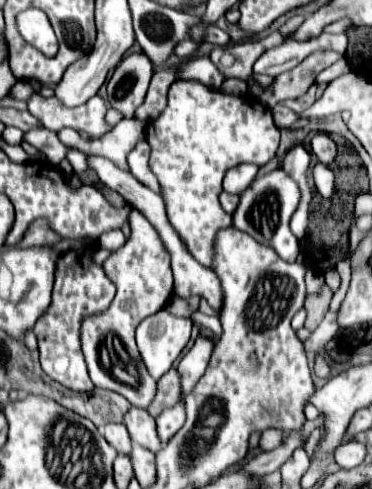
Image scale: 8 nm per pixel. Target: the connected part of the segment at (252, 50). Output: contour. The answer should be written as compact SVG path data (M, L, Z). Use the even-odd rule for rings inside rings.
M272 32L270 36L262 40L246 40L246 42L236 42L230 46L216 46L210 50L210 60L214 66L222 72L224 78L242 78L248 84L252 84L252 94L258 96L262 92L262 86L256 84L252 76L252 64L268 50L274 48L282 42L282 36L278 32Z

